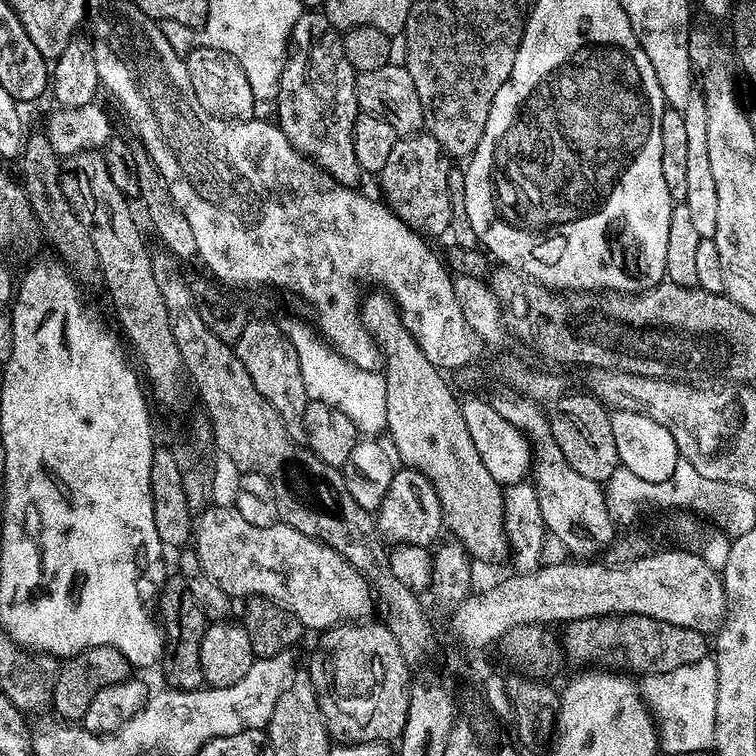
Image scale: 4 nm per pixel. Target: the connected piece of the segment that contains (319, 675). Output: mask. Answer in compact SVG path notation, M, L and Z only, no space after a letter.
M345 622L323 633L320 645L312 656L312 677L310 683L316 692L316 701L324 715L328 735L341 745L374 744L392 742L404 733L406 718L410 710L412 693L412 672L402 656L394 634L387 623L364 624L368 622Z

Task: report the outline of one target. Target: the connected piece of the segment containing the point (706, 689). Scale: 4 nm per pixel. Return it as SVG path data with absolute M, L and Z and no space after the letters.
M703 658L666 673L648 674L643 680L642 700L654 721L659 747L668 752L700 752L703 748L711 749L718 706L715 659Z

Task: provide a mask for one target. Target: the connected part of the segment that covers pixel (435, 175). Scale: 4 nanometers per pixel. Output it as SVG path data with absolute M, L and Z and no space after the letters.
M417 134L397 139L394 150L390 150L390 158L387 160L386 166L382 166L382 170L378 174L380 188L384 191L383 202L406 226L425 238L442 235L452 224L452 192L454 192L454 188L448 183L449 167L449 157L442 150L442 146L438 146L436 139L427 134Z

